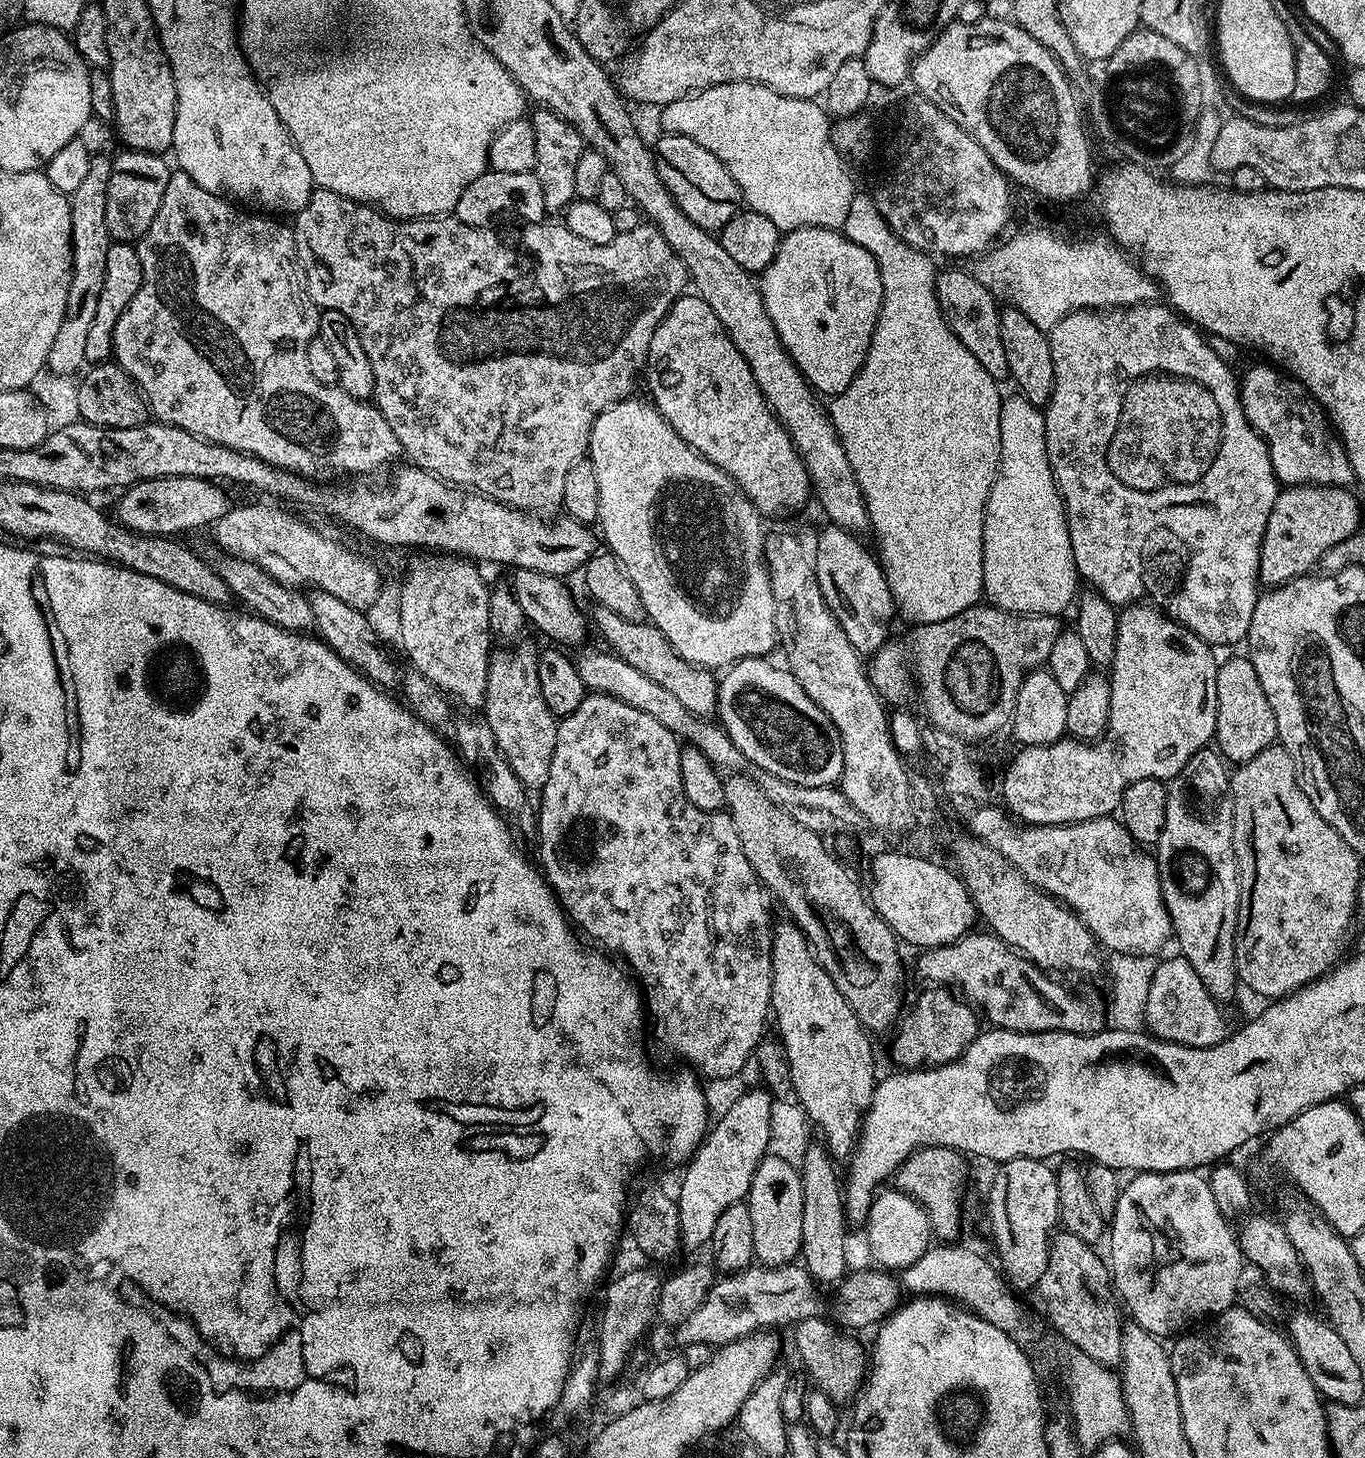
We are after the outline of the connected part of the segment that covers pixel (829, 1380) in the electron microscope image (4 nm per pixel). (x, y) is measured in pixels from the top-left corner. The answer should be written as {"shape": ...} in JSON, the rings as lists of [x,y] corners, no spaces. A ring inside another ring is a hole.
{"shape":[[[820,1316],[806,1318],[794,1325],[796,1331],[796,1348],[804,1359],[803,1367],[807,1375],[818,1385],[818,1388],[825,1392],[833,1403],[843,1406],[844,1403],[855,1401],[859,1397],[868,1375],[870,1367],[870,1356],[856,1340],[835,1332],[826,1319]]]}

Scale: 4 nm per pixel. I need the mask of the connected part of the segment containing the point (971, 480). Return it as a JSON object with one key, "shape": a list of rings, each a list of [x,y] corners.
{"shape":[[[853,195],[842,231],[846,238],[850,238],[850,242],[861,244],[866,250],[870,250],[870,254],[878,262],[878,270],[882,274],[882,306],[864,364],[858,370],[854,382],[850,382],[850,386],[831,401],[832,425],[836,427],[836,433],[840,436],[846,458],[850,458],[850,466],[854,470],[856,481],[864,495],[864,501],[868,507],[868,522],[871,531],[873,533],[876,531],[876,544],[880,547],[878,559],[883,567],[884,577],[888,580],[892,599],[899,615],[901,612],[906,619],[913,620],[911,623],[916,626],[942,622],[946,618],[954,618],[954,614],[962,614],[962,610],[981,603],[985,595],[984,511],[988,505],[988,495],[992,484],[996,480],[996,471],[1000,469],[1001,385],[990,374],[986,374],[986,369],[979,364],[978,358],[974,358],[974,354],[970,354],[970,350],[962,346],[962,342],[958,340],[954,330],[948,324],[940,298],[936,295],[938,267],[936,268],[935,262],[932,261],[935,259],[929,253],[919,252],[917,248],[912,248],[906,242],[902,242],[902,238],[898,238],[898,234],[890,230],[886,218],[882,218],[871,195]]]}

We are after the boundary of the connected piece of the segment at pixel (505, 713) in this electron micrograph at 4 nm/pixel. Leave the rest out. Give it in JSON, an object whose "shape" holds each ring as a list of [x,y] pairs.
{"shape":[[[517,643],[513,652],[491,653],[482,716],[494,730],[494,738],[520,783],[529,790],[540,790],[550,774],[558,720],[542,698],[542,686],[538,686],[537,649],[522,643]]]}

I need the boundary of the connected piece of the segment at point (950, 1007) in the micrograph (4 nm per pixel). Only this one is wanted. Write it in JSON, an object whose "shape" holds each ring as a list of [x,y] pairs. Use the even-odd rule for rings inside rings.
{"shape":[[[944,986],[926,988],[914,1006],[900,1018],[892,1042],[892,1058],[896,1066],[904,1070],[921,1067],[939,1067],[956,1060],[965,1052],[966,1046],[979,1035],[979,1015],[967,1001],[960,999]]]}

